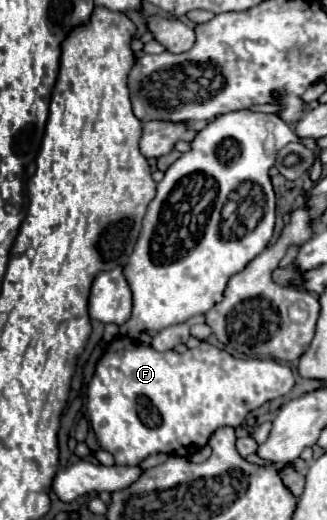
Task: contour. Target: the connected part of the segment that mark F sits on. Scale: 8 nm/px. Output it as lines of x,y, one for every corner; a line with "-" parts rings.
118,335
107,345
95,365
87,387
87,413
101,449
109,451
117,465
137,465
153,453
173,453
189,457
207,445
219,427
239,427
243,419
263,403
287,395
295,385
291,369
275,359
237,359
227,351
201,343
197,349
179,355
175,351
157,353
137,340

